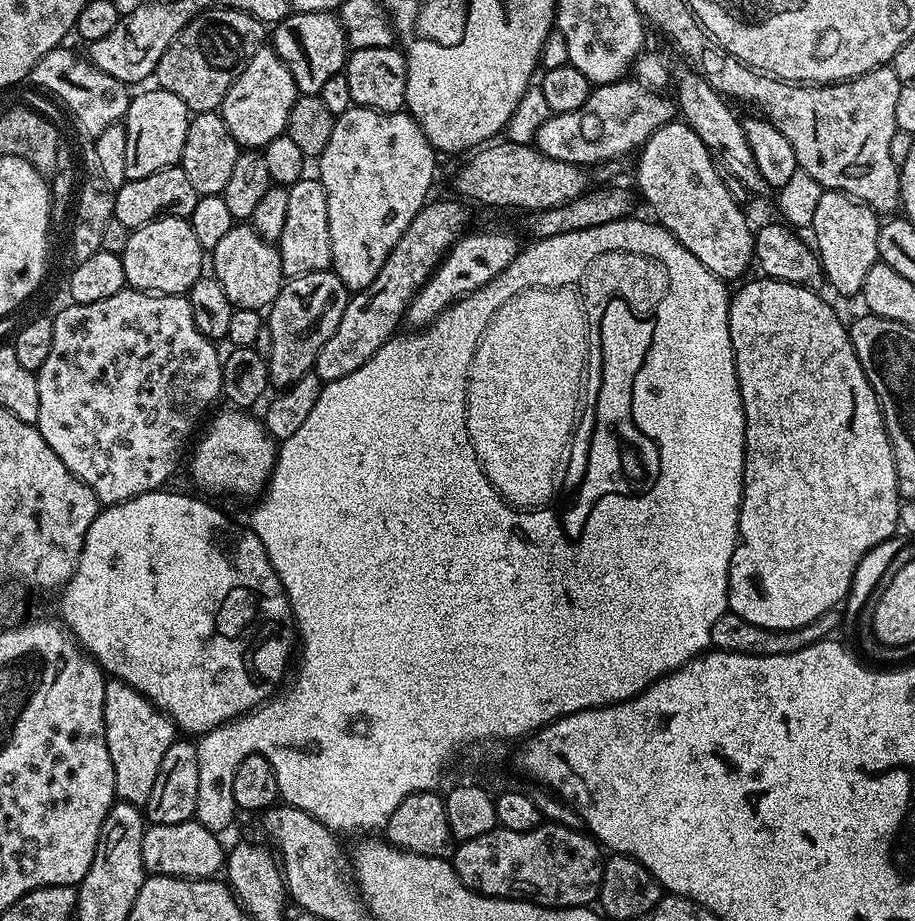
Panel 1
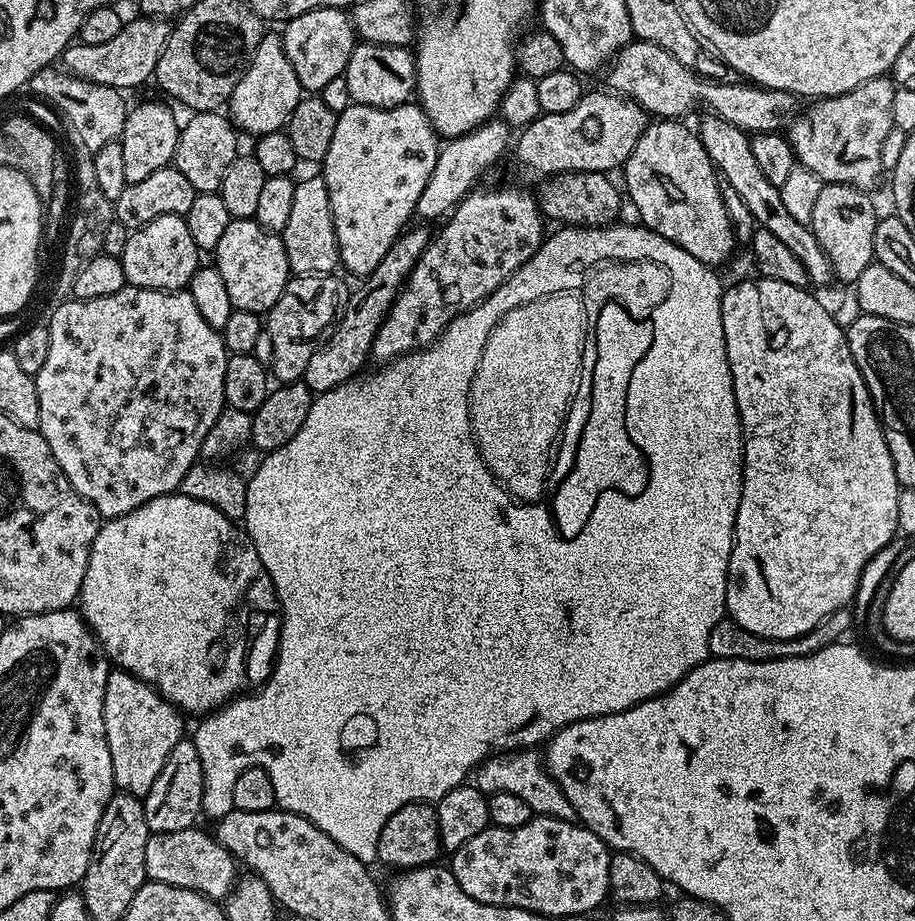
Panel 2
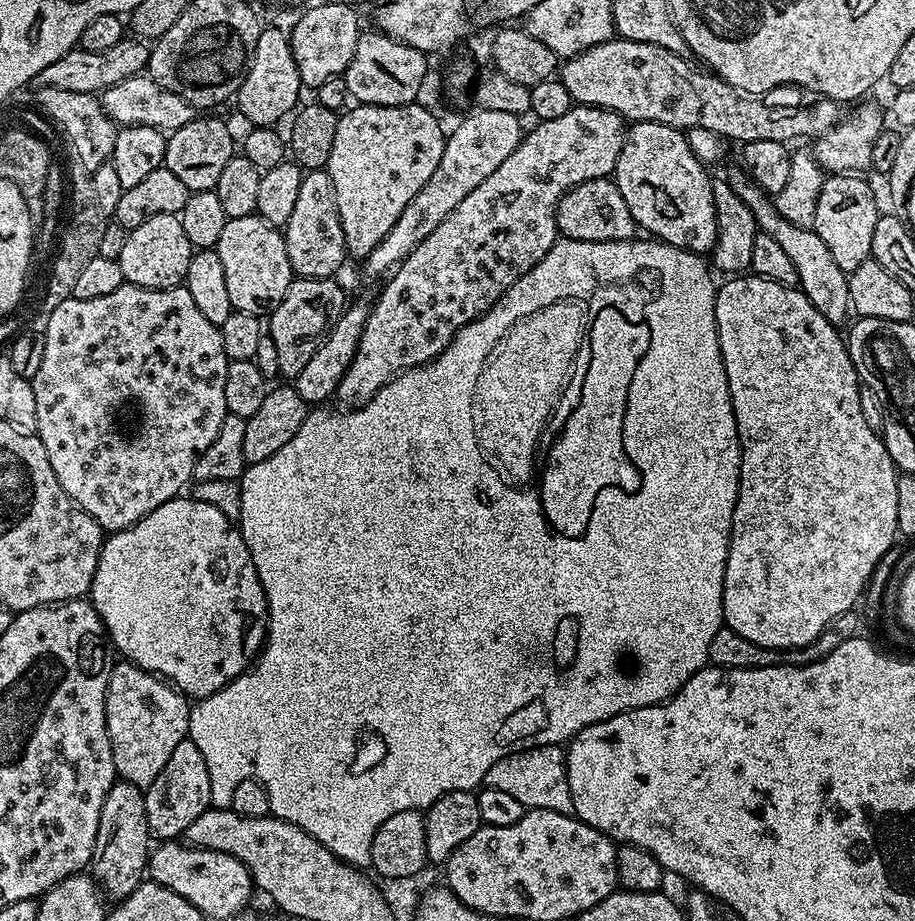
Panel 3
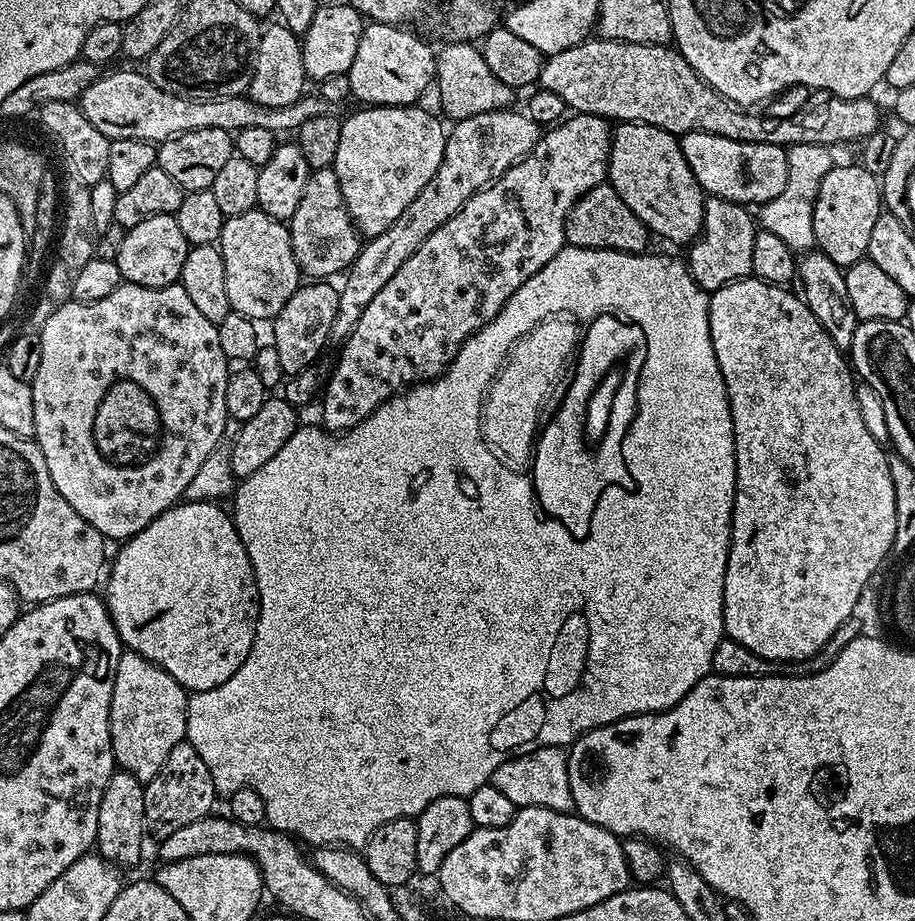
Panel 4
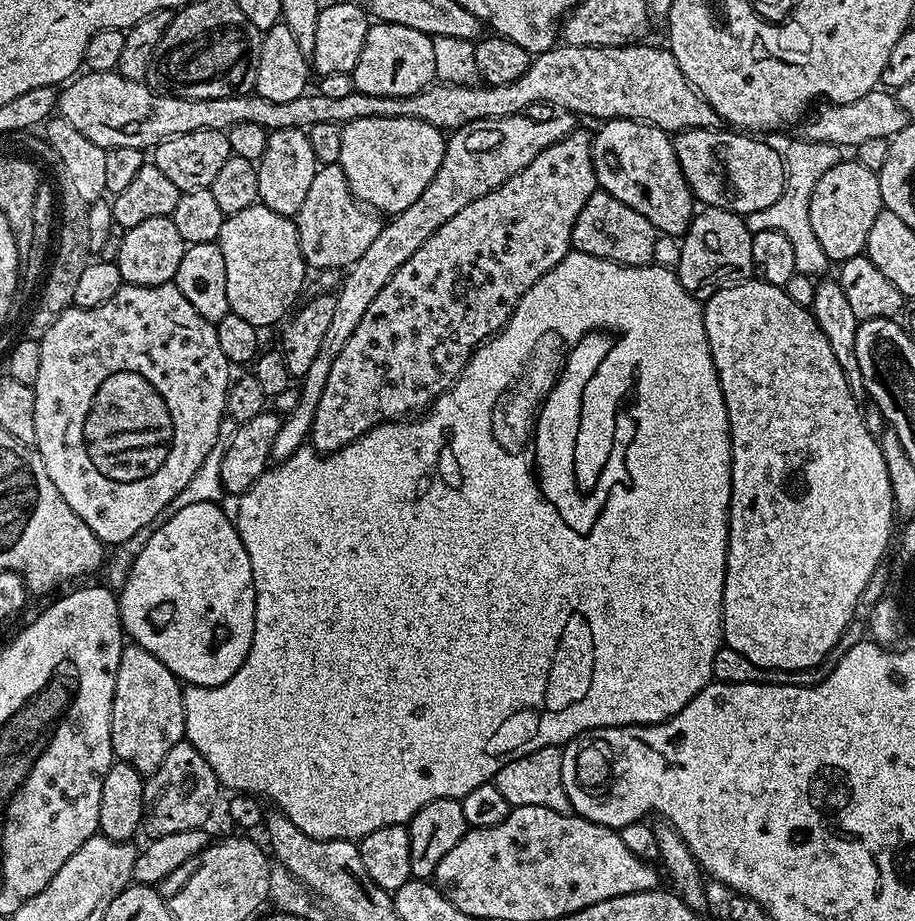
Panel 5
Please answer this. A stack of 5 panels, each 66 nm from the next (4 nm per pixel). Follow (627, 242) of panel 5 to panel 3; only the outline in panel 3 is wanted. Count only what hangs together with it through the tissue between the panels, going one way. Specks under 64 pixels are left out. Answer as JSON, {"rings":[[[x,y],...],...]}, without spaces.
{"rings":[[[594,178],[565,192],[556,207],[556,230],[565,240],[578,242],[614,242],[630,240],[637,235],[638,225],[618,190],[615,179]]]}

